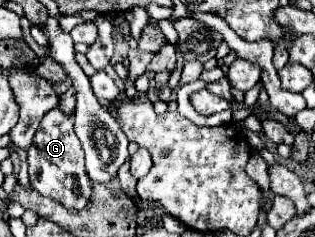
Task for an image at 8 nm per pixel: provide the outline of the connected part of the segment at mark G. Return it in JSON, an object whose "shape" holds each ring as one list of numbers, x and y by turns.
{"shape":[[61,110,47,112,41,120,41,128,33,138,33,146,27,150,27,155,29,178,37,192,73,210,81,210,89,202,91,180,85,172,83,150,79,138,73,132,71,116,65,116]]}

